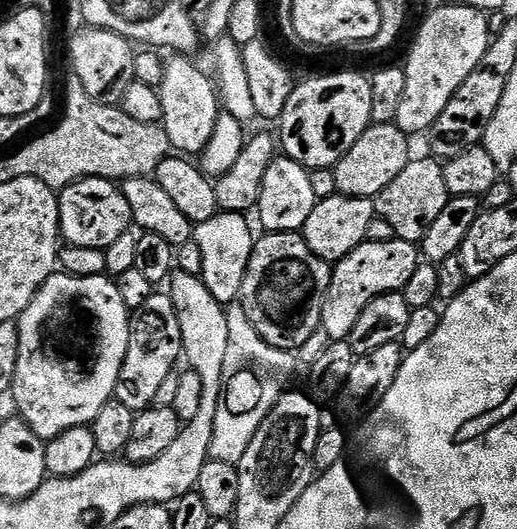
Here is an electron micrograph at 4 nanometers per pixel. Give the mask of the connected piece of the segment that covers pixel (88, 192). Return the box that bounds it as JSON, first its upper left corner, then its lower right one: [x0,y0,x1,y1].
[58,179,131,251]

